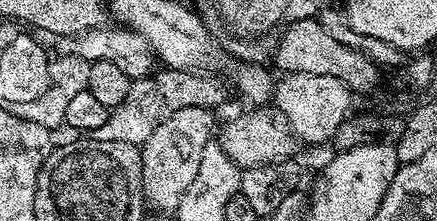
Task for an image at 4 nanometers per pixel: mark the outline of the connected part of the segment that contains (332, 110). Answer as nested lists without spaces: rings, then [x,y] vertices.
[[[296,72],[283,73],[281,77],[272,90],[273,109],[282,115],[299,143],[329,143],[348,116],[352,91],[343,82],[336,80],[336,76],[312,76],[312,72]]]

